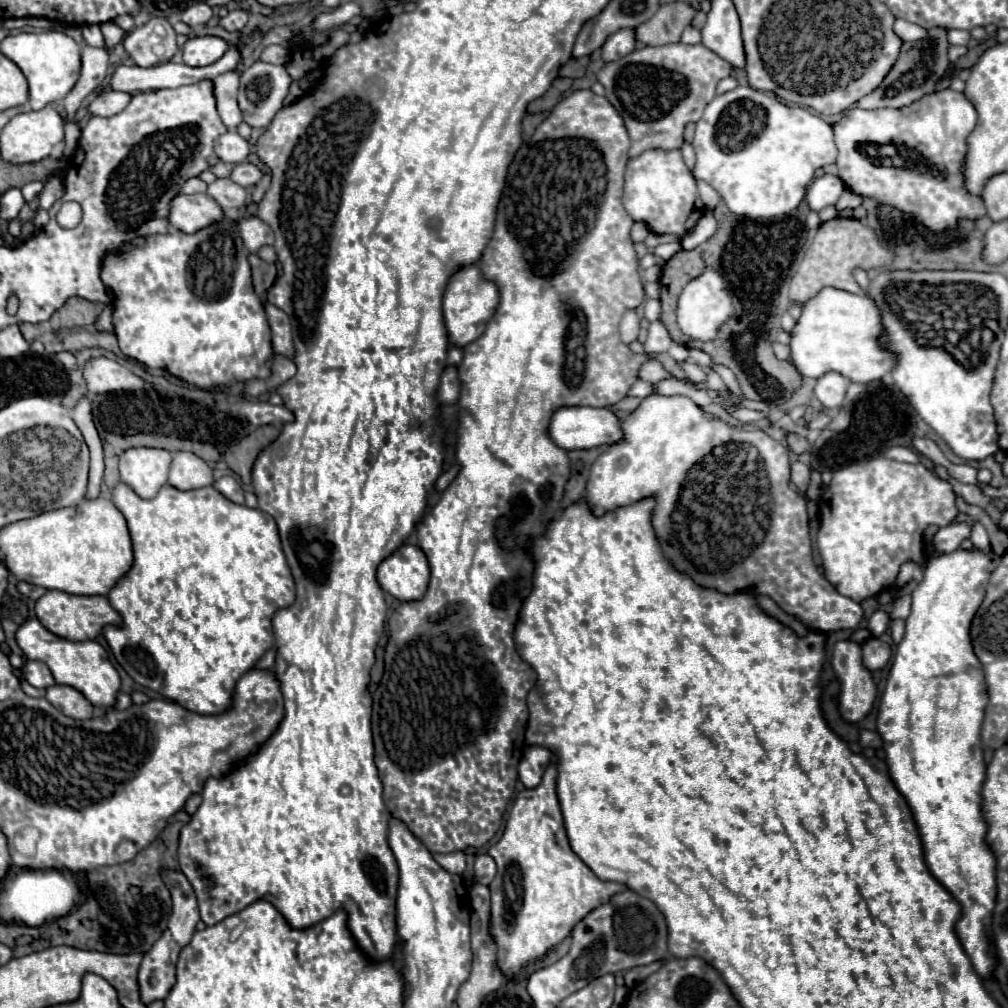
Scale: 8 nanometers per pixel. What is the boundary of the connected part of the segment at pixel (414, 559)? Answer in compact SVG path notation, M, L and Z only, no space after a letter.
M400 545L378 565L380 587L400 601L416 601L426 593L430 567L418 545Z

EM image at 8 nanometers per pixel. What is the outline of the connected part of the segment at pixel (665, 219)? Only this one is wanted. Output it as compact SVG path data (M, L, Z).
M650 149L644 151L640 157L630 159L626 167L622 203L634 221L646 223L658 235L686 235L702 217L702 203L698 203L696 179L686 167L678 149Z

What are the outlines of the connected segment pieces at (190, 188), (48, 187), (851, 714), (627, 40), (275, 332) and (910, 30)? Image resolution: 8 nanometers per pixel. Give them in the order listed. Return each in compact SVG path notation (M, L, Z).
M190 177L190 181L182 183L182 193L206 193L206 183L198 177Z
M52 177L46 181L44 191L40 193L40 207L42 209L50 209L54 205L54 201L58 201L64 193L64 183L58 177Z
M838 641L832 653L832 667L842 683L840 713L846 721L858 723L868 715L876 699L876 685L862 663L860 643Z
M620 29L618 33L610 35L606 39L606 43L602 45L602 59L604 61L618 61L618 59L622 59L634 51L634 43L636 43L634 31L632 29Z
M266 303L266 315L268 315L268 323L270 323L271 342L274 353L292 357L294 355L292 333L290 333L290 321L288 321L286 313L280 311L278 307Z
M896 19L894 23L894 33L902 39L902 41L918 41L922 37L926 37L926 29L920 27L920 25L914 25L910 21L904 21L904 19Z

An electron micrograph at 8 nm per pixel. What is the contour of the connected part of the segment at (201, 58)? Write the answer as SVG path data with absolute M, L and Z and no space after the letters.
M192 37L184 43L184 63L192 67L202 67L218 61L228 49L228 43L220 37Z

